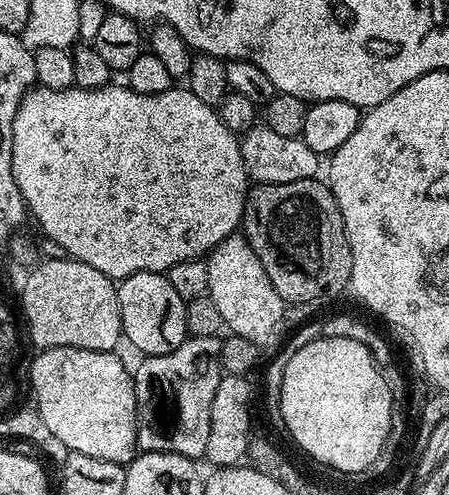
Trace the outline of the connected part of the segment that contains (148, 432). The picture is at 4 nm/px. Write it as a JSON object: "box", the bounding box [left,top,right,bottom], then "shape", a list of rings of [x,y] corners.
{"box":[132,337,224,459],"shape":[[[190,337],[168,355],[141,358],[138,370],[135,368],[132,373],[138,400],[138,447],[141,452],[179,453],[191,459],[205,458],[212,395],[216,395],[216,387],[224,376],[222,366],[218,364],[221,350],[222,341],[218,337]]]}

